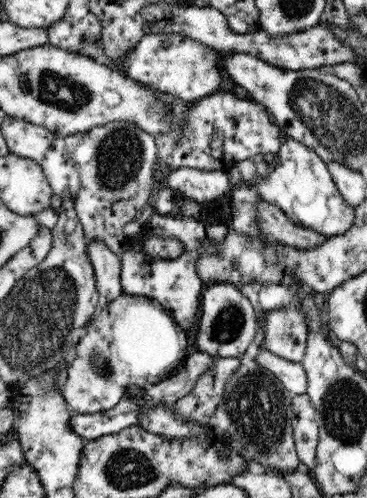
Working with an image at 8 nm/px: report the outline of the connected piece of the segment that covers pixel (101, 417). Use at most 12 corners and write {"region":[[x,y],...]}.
{"region":[[136,401],[110,410],[70,414],[68,425],[84,440],[136,425]]}

